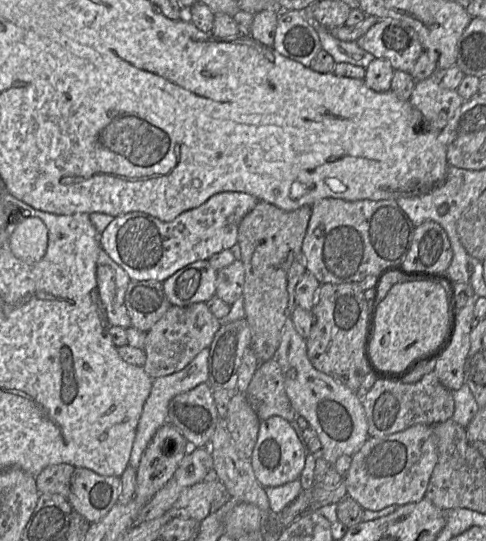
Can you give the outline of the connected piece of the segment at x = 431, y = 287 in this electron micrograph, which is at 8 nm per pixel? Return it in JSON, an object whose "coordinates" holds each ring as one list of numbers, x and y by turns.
{"coordinates":[[415,279,395,284,377,307,370,354,383,370,399,371,411,360,430,353,447,327,445,287,438,279]]}

